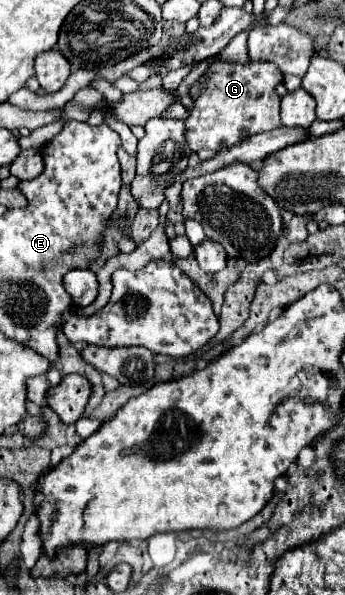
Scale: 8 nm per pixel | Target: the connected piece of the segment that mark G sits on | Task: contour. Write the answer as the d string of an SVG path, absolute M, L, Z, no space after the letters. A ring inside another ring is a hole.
M250 61L250 65L232 65L232 63L212 63L212 77L206 89L200 89L198 83L190 87L194 99L194 109L190 119L186 119L186 139L194 151L212 149L220 151L222 147L236 145L240 139L252 133L278 129L280 123L280 95L276 95L276 85L282 83L282 73L274 63Z

